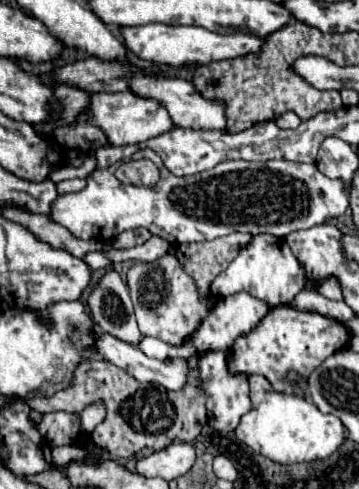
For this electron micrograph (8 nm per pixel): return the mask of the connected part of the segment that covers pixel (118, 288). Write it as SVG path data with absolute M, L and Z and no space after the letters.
M109 271L101 281L99 285L95 287L95 291L91 293L89 297L89 309L91 309L91 315L93 319L97 321L99 329L103 333L109 333L109 335L115 335L117 339L125 341L125 343L131 343L131 345L139 345L143 335L135 323L135 313L133 313L133 303L129 299L129 291L127 291L127 285L123 283L123 279L119 277L117 271Z

